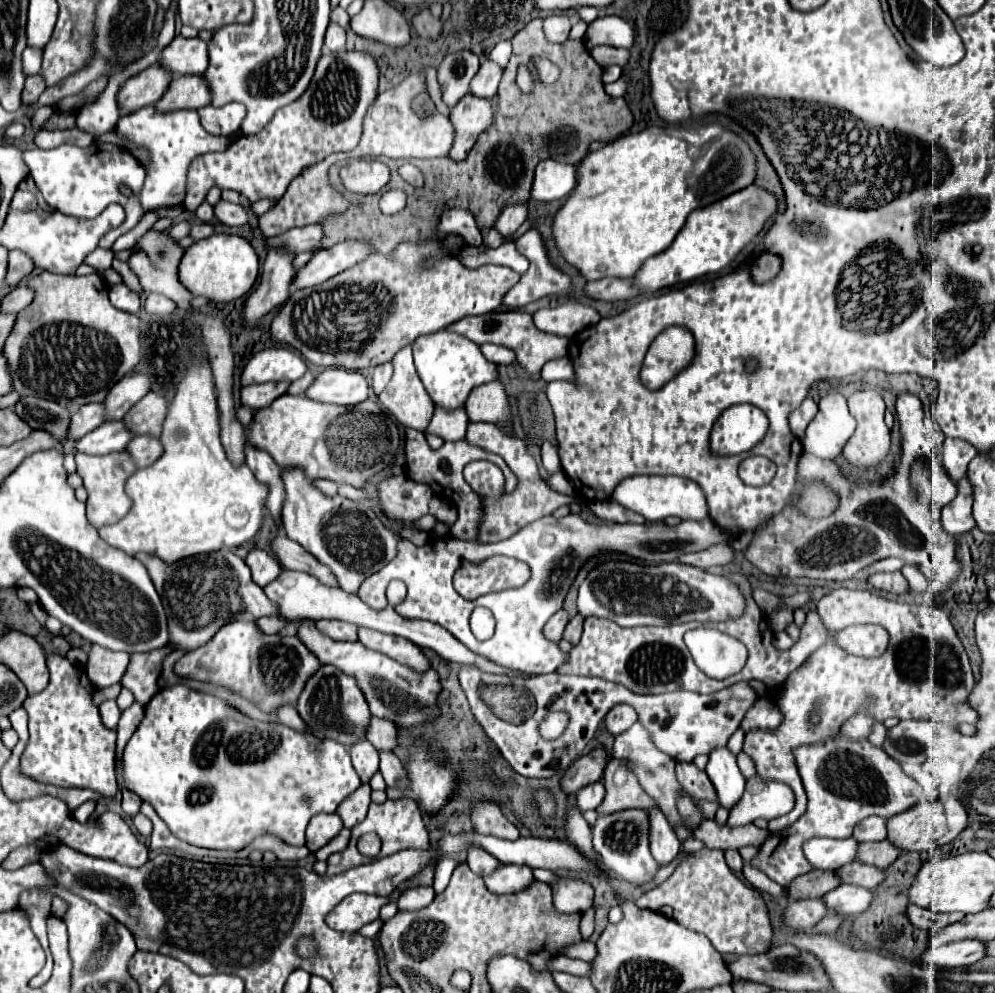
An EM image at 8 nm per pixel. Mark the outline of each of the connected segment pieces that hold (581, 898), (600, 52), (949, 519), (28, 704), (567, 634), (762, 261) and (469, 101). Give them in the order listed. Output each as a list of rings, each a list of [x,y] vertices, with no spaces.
[[[558,878],[550,884],[554,906],[558,912],[578,912],[582,914],[586,908],[592,906],[594,888],[588,882],[582,880],[570,880],[570,878]]]
[[[598,46],[598,48],[590,50],[590,54],[598,64],[626,64],[628,62],[628,50],[624,50],[624,48]]]
[[[966,476],[958,482],[958,496],[942,508],[942,526],[950,534],[966,534],[976,528],[976,520],[972,518],[970,484],[966,484]]]
[[[48,654],[48,668],[50,668],[50,682],[46,690],[40,694],[28,696],[24,702],[24,708],[30,716],[28,728],[30,728],[30,740],[20,760],[20,772],[40,784],[52,784],[60,788],[88,788],[102,796],[114,796],[118,792],[115,774],[115,750],[116,730],[108,730],[102,720],[98,708],[92,704],[92,684],[88,676],[74,664],[68,662],[68,658]]]
[[[574,616],[574,618],[568,622],[568,626],[566,626],[566,630],[564,630],[564,638],[566,638],[570,644],[578,644],[580,634],[582,634],[582,622],[584,622],[582,616]]]
[[[762,252],[750,266],[750,276],[754,282],[768,282],[776,278],[776,274],[780,272],[780,266],[782,266],[780,256],[772,252]]]
[[[466,94],[450,110],[450,122],[454,126],[454,144],[446,156],[460,162],[472,150],[480,132],[494,122],[494,102]]]

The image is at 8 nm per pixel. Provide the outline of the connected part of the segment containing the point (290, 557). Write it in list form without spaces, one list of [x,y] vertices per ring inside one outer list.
[[[284,534],[276,536],[270,542],[270,550],[276,554],[276,558],[282,562],[284,568],[308,572],[308,574],[316,576],[318,580],[322,580],[326,586],[334,586],[334,576],[330,576],[330,570],[326,566],[318,564],[318,560],[314,560],[314,556],[310,556],[298,542],[286,538]]]

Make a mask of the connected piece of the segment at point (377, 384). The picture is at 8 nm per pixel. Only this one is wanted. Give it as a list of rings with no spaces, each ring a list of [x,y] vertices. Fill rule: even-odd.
[[[386,362],[386,364],[380,364],[374,368],[374,374],[372,374],[372,390],[374,394],[380,394],[386,384],[390,382],[390,372],[392,372],[392,364]]]

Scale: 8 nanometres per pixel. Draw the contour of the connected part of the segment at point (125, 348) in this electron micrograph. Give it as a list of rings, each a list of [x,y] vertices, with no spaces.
[[[42,272],[26,282],[34,288],[32,304],[16,316],[14,328],[6,340],[4,354],[12,376],[12,390],[20,396],[38,396],[54,400],[76,412],[90,402],[102,402],[106,392],[138,364],[140,360],[140,320],[134,314],[114,308],[108,300],[108,284],[98,276],[58,276]]]

